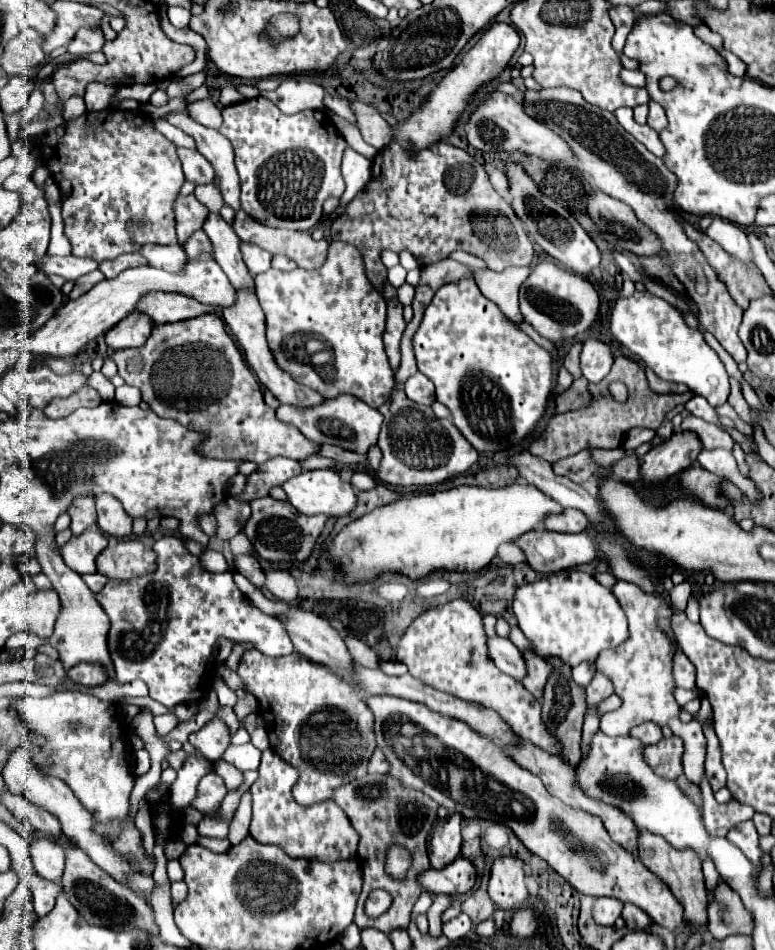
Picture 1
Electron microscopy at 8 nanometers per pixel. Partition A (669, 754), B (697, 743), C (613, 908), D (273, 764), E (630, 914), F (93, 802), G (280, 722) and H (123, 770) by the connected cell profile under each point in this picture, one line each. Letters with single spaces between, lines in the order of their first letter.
A
B
C
D
E
F H
G

